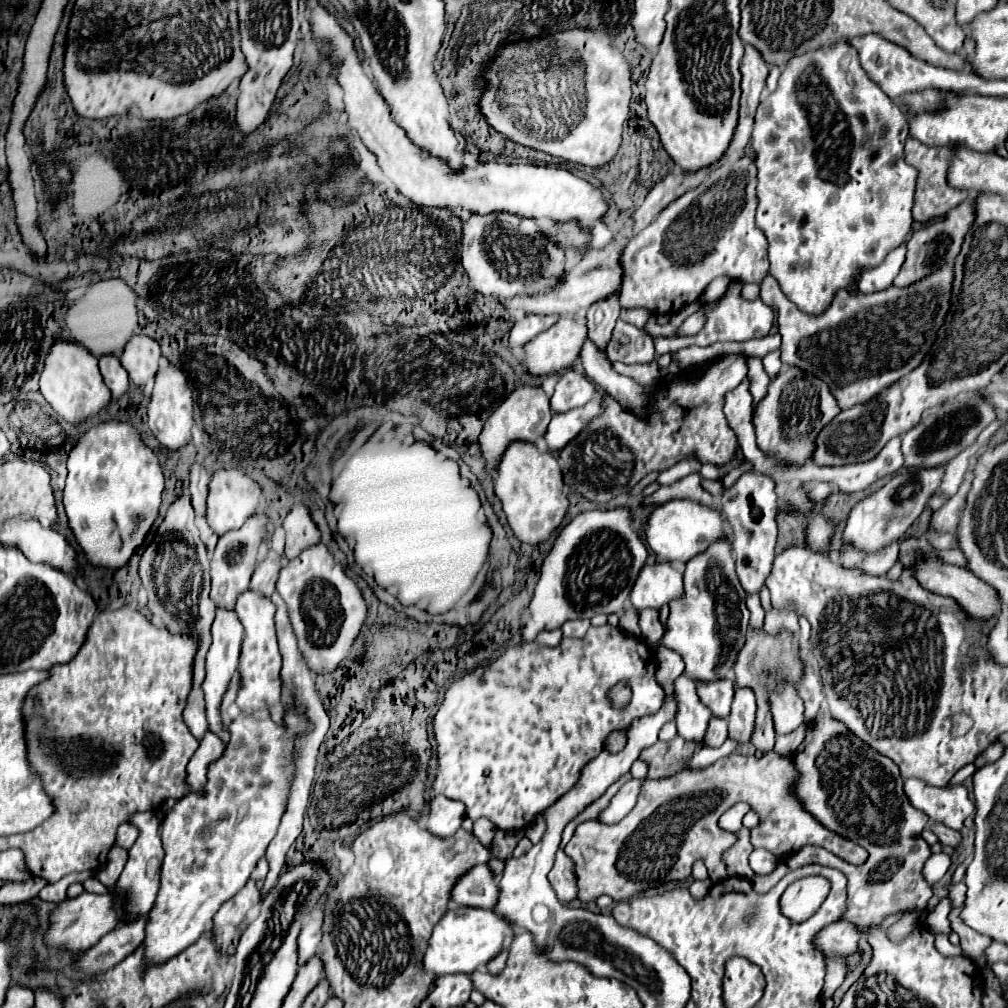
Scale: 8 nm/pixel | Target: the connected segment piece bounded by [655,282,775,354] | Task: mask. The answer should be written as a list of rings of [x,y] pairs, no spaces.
[[[731,282],[727,286],[727,292],[711,306],[711,310],[705,316],[705,326],[699,334],[695,336],[681,336],[681,338],[655,338],[655,350],[657,354],[669,354],[675,352],[679,348],[687,348],[687,346],[711,346],[715,342],[729,342],[729,340],[751,340],[751,338],[763,338],[769,334],[771,324],[773,324],[773,310],[763,304],[761,300],[749,302],[745,298],[739,296],[739,282]]]

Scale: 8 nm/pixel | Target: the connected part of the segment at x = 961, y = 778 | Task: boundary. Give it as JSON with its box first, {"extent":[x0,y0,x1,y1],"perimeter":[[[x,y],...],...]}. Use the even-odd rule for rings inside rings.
{"extent":[948,763,975,786],"perimeter":[[[973,763],[968,764],[961,768],[955,776],[950,780],[948,786],[953,786],[955,784],[961,784],[963,783],[968,777],[972,776],[975,772],[975,766]]]}

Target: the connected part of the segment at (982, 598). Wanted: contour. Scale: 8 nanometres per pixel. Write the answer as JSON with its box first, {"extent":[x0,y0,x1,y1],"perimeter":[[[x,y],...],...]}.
{"extent":[915,558,1001,620],"perimeter":[[[919,558],[915,562],[915,568],[917,568],[917,580],[925,588],[929,588],[935,594],[943,594],[943,596],[949,596],[949,598],[957,600],[959,606],[963,610],[967,610],[967,614],[973,616],[973,618],[977,618],[977,620],[989,620],[1001,608],[997,590],[993,586],[989,586],[987,582],[983,582],[981,578],[977,578],[975,574],[971,574],[971,570],[945,564],[941,560],[937,560],[937,558]]]}

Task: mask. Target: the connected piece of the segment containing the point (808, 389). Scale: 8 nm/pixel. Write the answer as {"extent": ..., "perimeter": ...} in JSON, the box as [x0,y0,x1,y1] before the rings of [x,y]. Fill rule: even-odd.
{"extent":[753,366,841,464],"perimeter":[[[795,366],[783,368],[783,372],[779,372],[779,376],[769,382],[767,396],[753,410],[757,444],[763,452],[775,456],[777,460],[805,464],[809,462],[809,456],[815,448],[815,436],[839,412],[841,408],[837,406],[837,400],[833,398],[825,382]]]}

